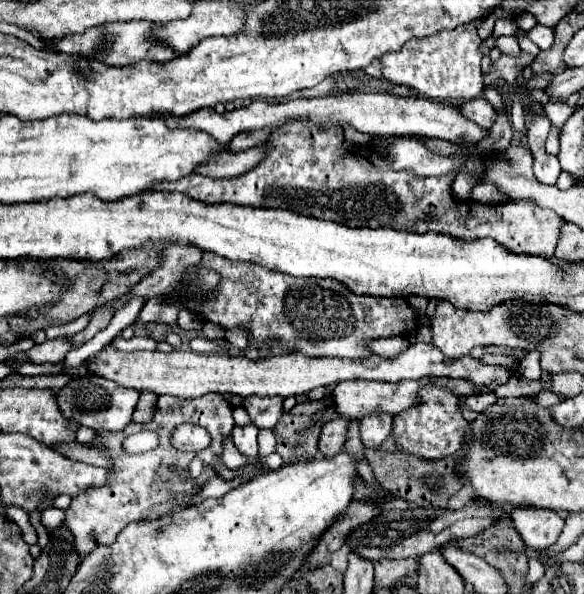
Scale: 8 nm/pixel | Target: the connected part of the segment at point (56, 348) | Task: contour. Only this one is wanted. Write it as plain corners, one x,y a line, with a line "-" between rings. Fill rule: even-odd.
57,337
57,339
47,339
41,345
35,345
33,349
27,351
31,363
59,363
69,351
73,343
69,337

